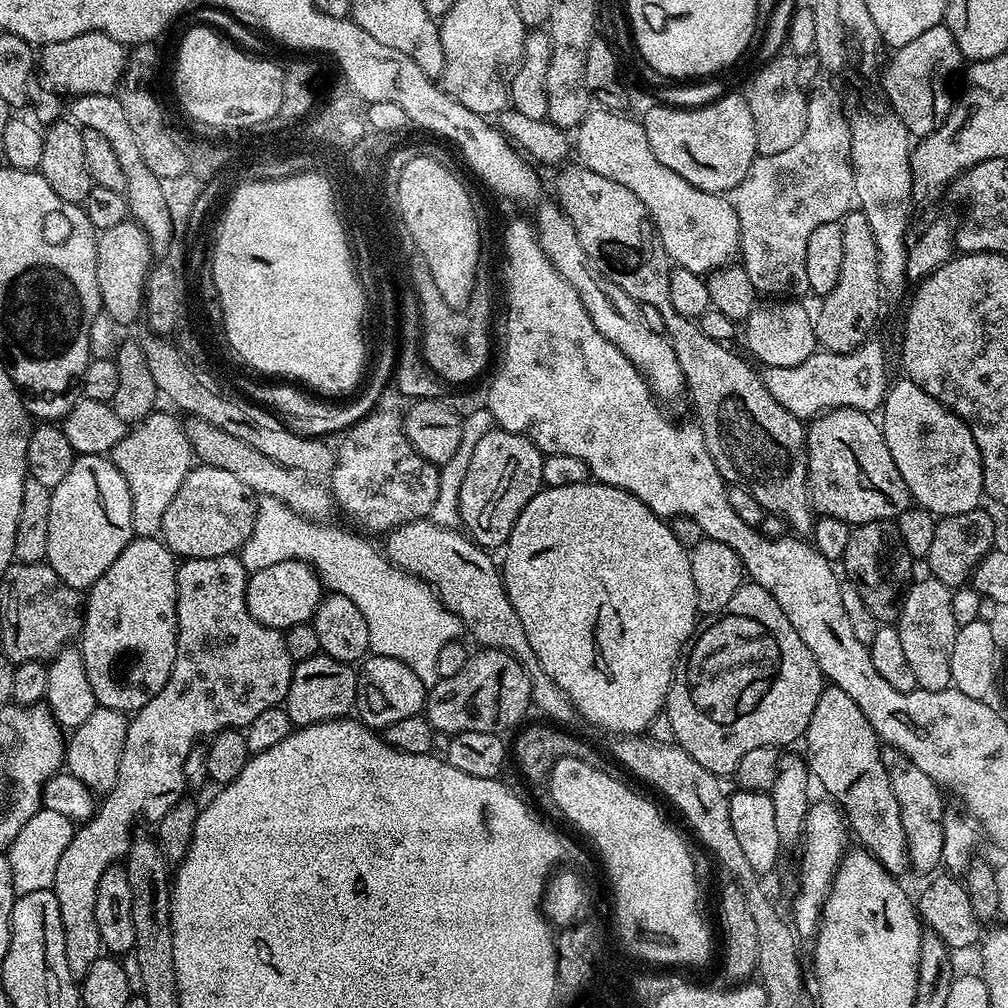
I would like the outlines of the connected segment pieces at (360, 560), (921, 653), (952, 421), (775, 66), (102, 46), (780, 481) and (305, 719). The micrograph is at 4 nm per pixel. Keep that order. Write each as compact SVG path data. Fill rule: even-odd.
M269 496L259 497L256 505L256 522L254 524L254 530L250 534L250 538L244 543L244 547L240 549L238 555L240 560L244 563L245 568L249 573L262 570L266 566L274 566L278 562L286 562L287 560L300 560L304 564L309 564L315 569L317 576L320 578L320 583L328 592L337 592L342 594L346 598L350 598L350 602L354 602L354 606L358 606L358 610L362 610L362 618L366 618L366 630L370 634L370 642L368 643L369 649L377 656L385 656L386 658L398 658L398 662L402 662L406 666L410 666L410 670L414 670L414 674L418 674L418 678L426 686L431 686L439 680L438 674L438 654L442 651L442 646L459 641L461 639L460 632L462 633L462 625L460 619L455 614L448 611L444 607L443 602L436 597L435 592L428 587L424 581L420 580L417 576L409 576L408 573L399 570L391 570L392 572L383 572L380 567L386 564L385 557L371 544L368 540L363 540L360 536L351 536L348 532L343 532L340 528L331 528L331 523L321 522L318 520L309 520L306 516L300 516L294 510L290 510L282 502L278 502L276 498L270 498Z
M931 578L918 580L909 583L898 605L895 628L901 636L903 653L914 674L916 687L927 692L941 692L952 687L950 654L958 627L954 622L954 610L950 607L953 589Z
M907 378L889 387L883 412L886 446L890 446L894 466L906 482L909 497L940 518L977 511L984 496L982 458L968 425Z
M787 55L766 61L753 74L748 92L746 91L750 114L754 114L756 150L761 156L783 154L785 150L790 150L790 146L797 144L802 134L806 134L810 96L809 93L804 93L805 85L800 79L799 59L795 55Z
M104 32L78 34L78 38L66 38L62 42L43 45L38 52L38 68L48 75L47 83L61 94L111 93L119 85L124 74L125 45ZM41 56L41 60L40 60Z
M671 304L668 312L660 312L664 319L667 339L682 366L687 393L696 403L695 423L704 435L706 450L720 471L720 477L729 485L749 488L754 498L764 507L765 513L783 516L787 527L796 534L811 533L814 509L808 499L808 442L805 425L790 414L766 390L764 377L755 372L728 344L720 344L714 338L702 334L695 319L678 314Z
M323 654L295 661L290 690L282 707L287 710L293 725L321 724L327 720L343 720L356 706L357 669Z

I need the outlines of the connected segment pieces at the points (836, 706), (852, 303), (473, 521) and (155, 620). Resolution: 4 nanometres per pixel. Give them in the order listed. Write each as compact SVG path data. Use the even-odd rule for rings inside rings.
M825 687L824 693L818 698L818 706L814 706L814 714L808 723L806 741L808 740L809 756L806 756L806 763L811 775L829 792L831 799L842 809L847 823L850 825L850 832L858 839L859 847L869 852L872 857L893 876L903 877L904 871L910 868L910 853L908 851L908 839L906 830L902 826L902 814L898 814L898 798L894 798L894 790L890 790L890 778L886 774L886 766L882 766L880 750L881 741L876 731L870 726L866 714L846 694L846 690Z
M861 210L849 211L844 217L842 230L842 274L838 286L823 297L820 313L814 316L816 339L821 349L830 352L852 352L861 348L873 335L876 319L880 316L882 291L879 282L878 248L866 214Z
M499 426L491 428L478 441L478 446L474 446L470 467L460 487L458 506L463 531L481 548L500 550L508 543L510 530L514 530L514 522L518 522L518 514L522 514L526 502L545 487L542 478L544 457L545 453L534 441Z
M134 538L87 593L78 647L99 707L109 708L114 714L135 714L166 686L176 661L177 567L177 557L159 539Z

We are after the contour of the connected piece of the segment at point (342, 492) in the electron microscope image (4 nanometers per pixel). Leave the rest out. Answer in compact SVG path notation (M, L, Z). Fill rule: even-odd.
M388 410L373 411L350 428L336 452L336 465L330 474L330 491L335 505L340 507L362 527L381 534L410 521L427 519L438 498L439 467L425 459L411 444L403 417Z

